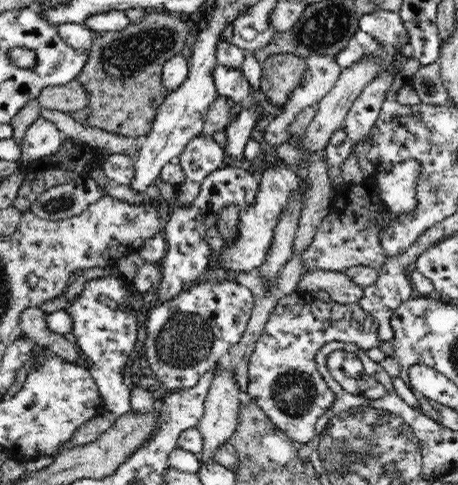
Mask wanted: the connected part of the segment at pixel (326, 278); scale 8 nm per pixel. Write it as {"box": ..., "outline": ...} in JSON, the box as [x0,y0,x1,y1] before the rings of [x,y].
{"box":[297,269,364,306],"outline":[[[317,269],[303,274],[297,283],[297,291],[326,291],[336,306],[358,303],[364,288],[343,272]]]}

